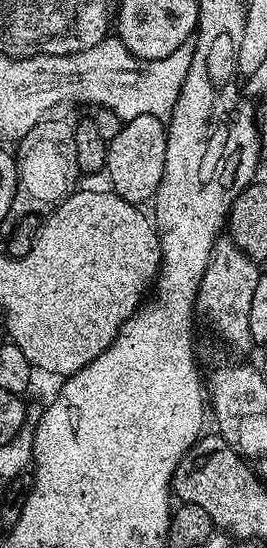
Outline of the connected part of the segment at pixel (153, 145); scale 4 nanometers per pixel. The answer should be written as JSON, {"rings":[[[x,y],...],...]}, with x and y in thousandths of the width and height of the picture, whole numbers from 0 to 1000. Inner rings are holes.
{"rings":[[[584,212],[502,214],[491,221],[472,223],[457,237],[434,245],[427,254],[401,261],[397,281],[397,321],[408,321],[408,338],[423,352],[442,354],[457,361],[479,365],[502,374],[528,374],[532,369],[566,367],[581,350],[596,343],[599,328],[610,327],[614,318],[614,290],[625,283],[625,228],[610,217]]]}

